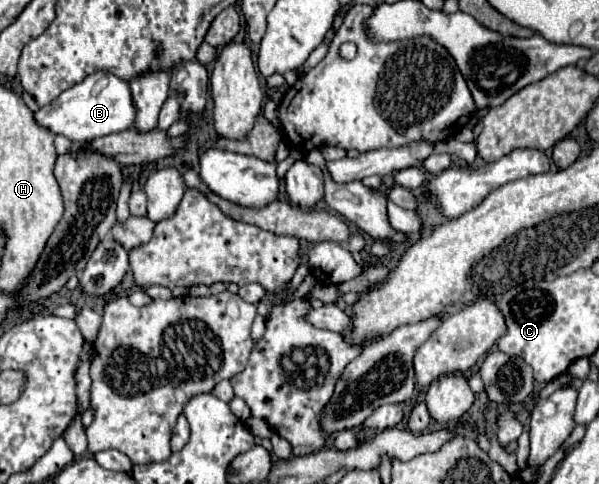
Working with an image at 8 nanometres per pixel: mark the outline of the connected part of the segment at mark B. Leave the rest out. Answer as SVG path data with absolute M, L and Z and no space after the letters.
M95 72L83 82L67 88L51 104L35 112L35 122L53 134L63 134L71 142L85 142L111 132L129 130L133 126L135 108L129 94L129 84L109 72Z

